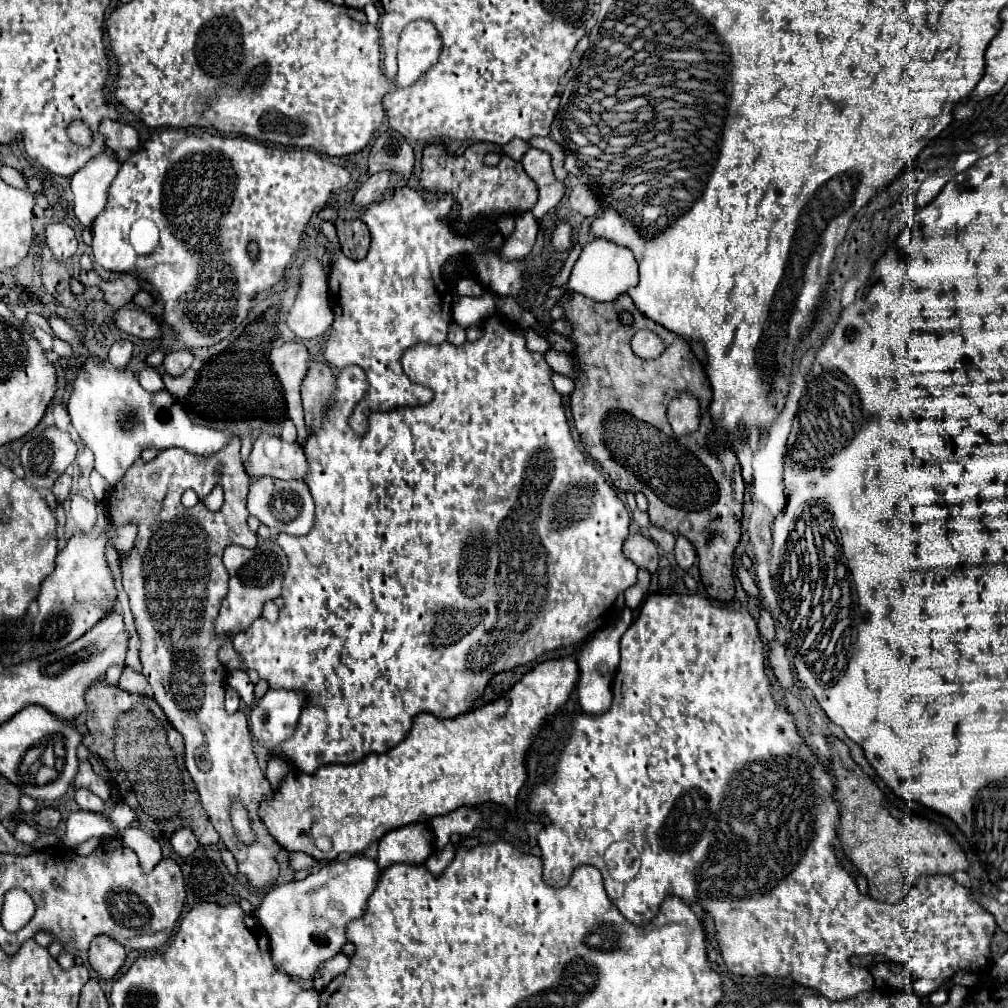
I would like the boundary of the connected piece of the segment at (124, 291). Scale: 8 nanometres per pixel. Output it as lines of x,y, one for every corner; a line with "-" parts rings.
122,274
112,282
100,282
100,290
104,292
108,304
112,304
114,308
124,308
140,290
140,282
134,274

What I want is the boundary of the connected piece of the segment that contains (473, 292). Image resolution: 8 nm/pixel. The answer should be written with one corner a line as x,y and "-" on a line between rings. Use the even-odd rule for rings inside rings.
466,278
466,280
460,280
458,282
456,294
458,296
474,296
474,298
478,298
478,296
484,294
484,288
480,288
480,284
476,280
468,280

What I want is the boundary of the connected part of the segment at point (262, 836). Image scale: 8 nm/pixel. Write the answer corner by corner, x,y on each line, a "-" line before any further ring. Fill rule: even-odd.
234,436
220,454
214,454
206,464
204,458
192,458
186,450
180,454
176,448
160,452
150,462
138,458
124,474
124,482
118,482
114,488
116,492
110,492
110,496
114,496
110,514
116,524
138,524
136,544
130,556
122,562
122,584
130,598
130,608
142,642
142,674
166,718
184,736
186,768
216,832
234,854
238,870
246,874
254,886
264,888
278,876
278,862
274,856
280,846
268,836
256,810
264,798
272,796
272,786
252,752
252,734
246,716
242,712
226,714
224,710
224,682
228,672
218,660
218,650
226,640
232,640
232,636
218,636
214,630
220,604
228,594
222,552
228,544
256,548
256,534
246,526
246,496
250,480
244,474
240,458
240,438
-
216,472
220,472
220,478
216,478
-
216,484
224,488
224,506
216,514
204,514
202,498
210,494
-
184,490
194,490
200,498
190,510
180,502
-
234,502
240,502
240,510
232,506
-
200,744
204,744
212,756
212,768
208,772
198,770
194,762
192,750
-
232,802
242,802
248,810
256,834
252,844
236,842
236,832
230,822

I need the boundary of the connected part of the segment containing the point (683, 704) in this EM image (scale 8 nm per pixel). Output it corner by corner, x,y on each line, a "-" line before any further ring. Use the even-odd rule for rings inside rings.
648,594
638,618
630,624
630,628
624,632
620,640
622,660
616,672
616,678
612,682
612,694
614,702
610,710
598,716
588,716
584,712
576,714
572,720
572,732
570,740
564,746
560,760
556,764
554,776
538,786
528,802
528,810
532,814
544,814
550,820
550,826
546,826
540,834
548,834
546,838
540,838
542,844
542,878
548,886
562,888
568,884
570,874
582,866
590,864
596,866
604,876
606,894
612,900
612,904
622,912
622,916
636,924
646,926
660,908
663,900
668,896
676,896
680,900
692,902
692,898
698,898
696,902
714,918
716,928
716,940
720,946
722,960
728,968
728,972
736,976
772,976
772,978
792,978
794,982
802,986
816,988
822,996
830,1000
848,1000
854,998
860,992
872,990
874,980
870,972
858,972
850,964
852,956
866,956
866,954
880,954
887,961
904,964
912,970
912,986
918,994
928,996
938,986
942,986
944,980
952,978
956,972
980,972
984,968
992,966
992,936
996,930
994,918
982,910
978,902
974,902
972,892
958,884
952,876
928,876
918,878
914,888
896,904
884,904
876,902
866,894
858,892
858,886
854,878
840,868
836,856
834,856
834,840
836,840
836,802
832,798
832,778
828,778
828,770
824,764
812,754
812,750
800,740
794,716
772,700
770,682
766,674
766,650
760,640
756,620
748,612
732,610
730,606
716,604
704,596
698,594
-
612,840
626,840
636,846
642,858
642,870
636,874
630,882
616,882
606,870
606,864
602,860
606,848
612,844

